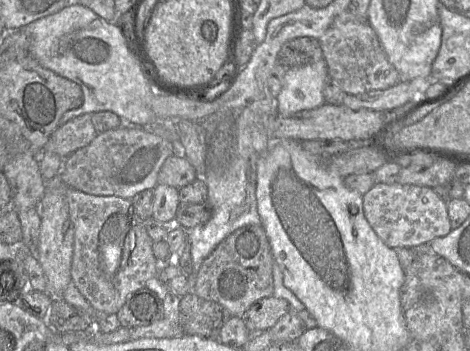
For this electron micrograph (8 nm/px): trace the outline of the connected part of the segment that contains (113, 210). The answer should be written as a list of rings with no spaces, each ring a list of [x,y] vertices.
[[[70,188],[67,191],[67,200],[74,228],[72,281],[97,312],[117,314],[130,294],[144,288],[149,279],[157,277],[160,263],[153,253],[154,242],[129,199],[117,196],[95,196]]]

